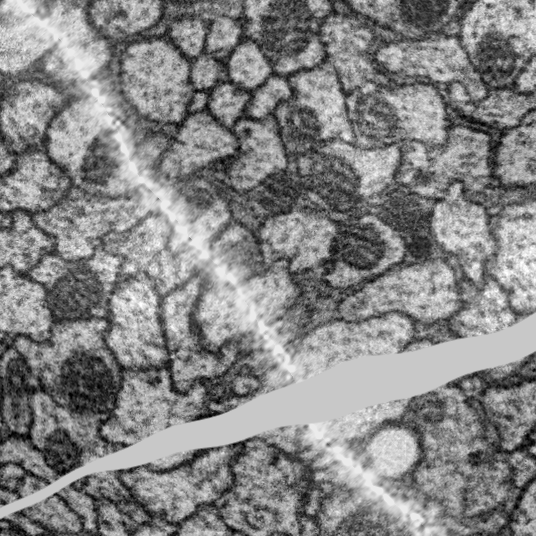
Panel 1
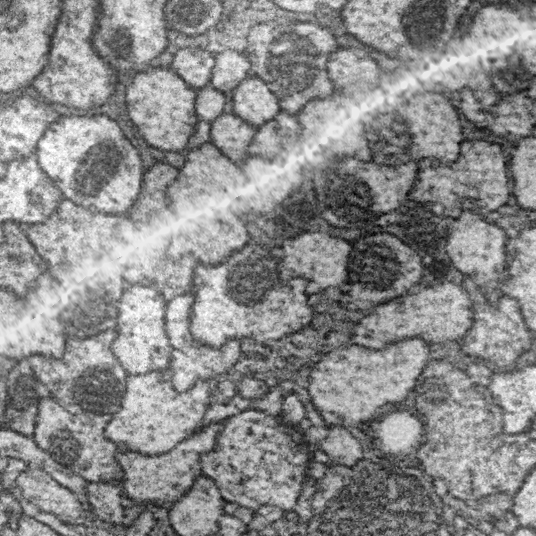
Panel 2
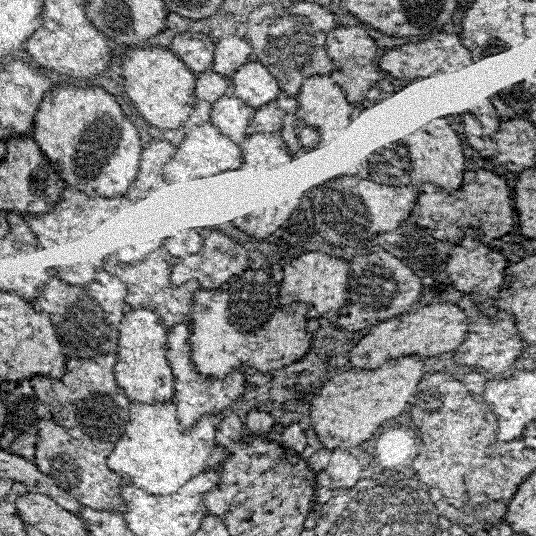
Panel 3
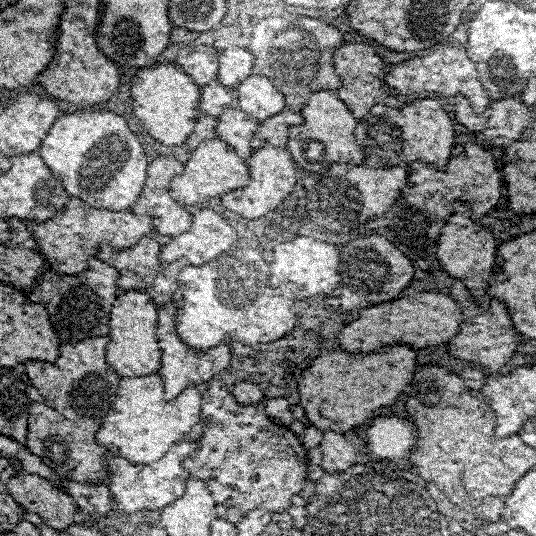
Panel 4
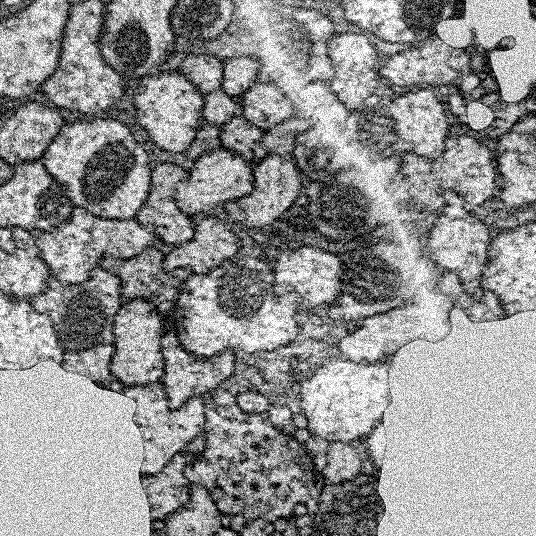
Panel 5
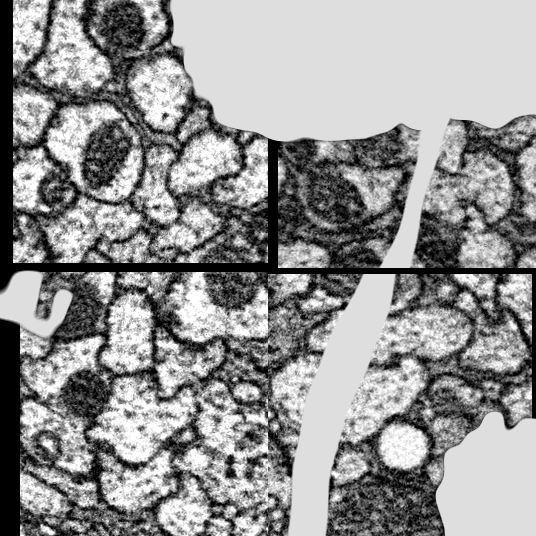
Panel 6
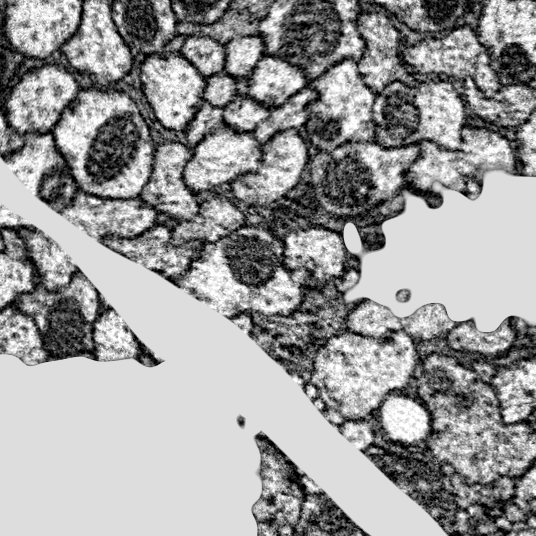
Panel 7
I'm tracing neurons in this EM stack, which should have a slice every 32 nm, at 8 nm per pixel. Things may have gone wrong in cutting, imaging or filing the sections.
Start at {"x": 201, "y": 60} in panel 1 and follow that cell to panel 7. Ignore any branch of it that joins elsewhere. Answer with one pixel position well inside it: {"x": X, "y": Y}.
{"x": 221, "y": 89}

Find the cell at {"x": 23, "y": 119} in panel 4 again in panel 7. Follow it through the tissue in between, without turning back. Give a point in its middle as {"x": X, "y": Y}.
{"x": 40, "y": 100}

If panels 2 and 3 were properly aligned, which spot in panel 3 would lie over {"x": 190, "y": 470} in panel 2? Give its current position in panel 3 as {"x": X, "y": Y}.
{"x": 198, "y": 510}

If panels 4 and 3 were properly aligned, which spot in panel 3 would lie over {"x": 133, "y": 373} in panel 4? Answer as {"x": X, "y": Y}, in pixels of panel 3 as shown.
{"x": 144, "y": 398}

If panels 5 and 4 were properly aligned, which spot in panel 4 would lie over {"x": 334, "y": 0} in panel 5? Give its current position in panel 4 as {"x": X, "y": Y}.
{"x": 339, "y": 8}

